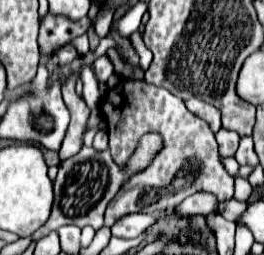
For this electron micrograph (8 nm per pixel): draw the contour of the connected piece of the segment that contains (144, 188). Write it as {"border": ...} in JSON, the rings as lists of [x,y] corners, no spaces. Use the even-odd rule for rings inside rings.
{"border":[[[121,79],[121,83],[101,99],[99,107],[107,117],[109,151],[115,163],[123,165],[133,155],[135,145],[143,133],[157,131],[163,135],[165,143],[155,161],[143,173],[131,177],[108,204],[105,211],[107,227],[129,213],[155,213],[171,209],[197,191],[213,193],[219,201],[233,197],[233,177],[221,165],[213,131],[203,119],[195,117],[179,97],[161,87],[149,85],[143,79]]]}

